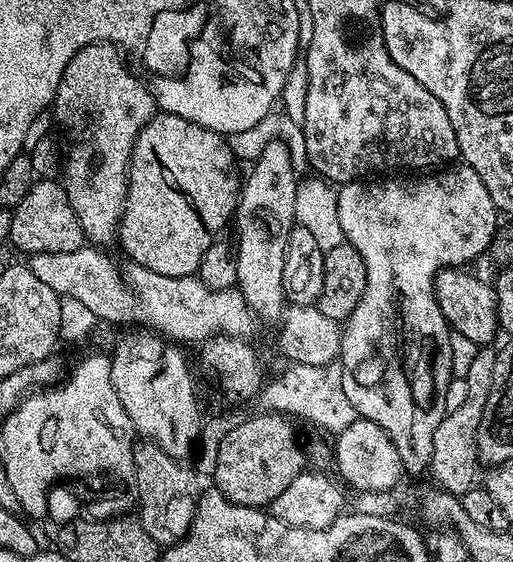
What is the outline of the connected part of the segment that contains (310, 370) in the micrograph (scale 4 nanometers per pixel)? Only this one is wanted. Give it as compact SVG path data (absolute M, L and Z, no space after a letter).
M291 363L276 378L261 387L258 394L263 411L278 412L287 416L302 416L333 435L359 419L354 406L343 393L342 374L339 365L306 366L305 363Z

